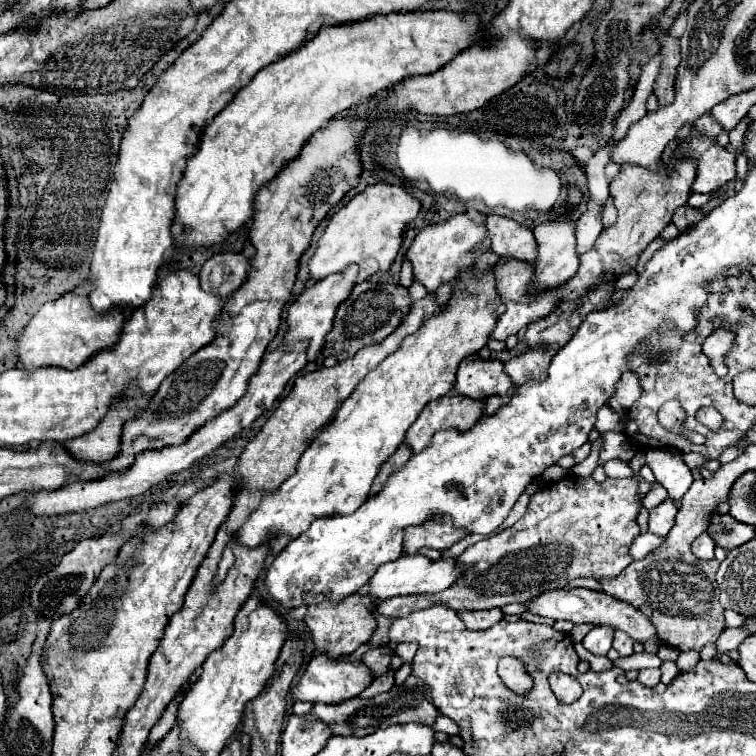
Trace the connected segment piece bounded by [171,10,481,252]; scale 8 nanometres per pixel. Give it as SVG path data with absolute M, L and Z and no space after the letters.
M441 10L391 12L387 16L371 16L359 22L323 26L313 40L289 52L279 62L265 66L205 128L199 150L187 158L187 168L177 182L175 218L171 226L175 248L193 252L221 244L231 232L239 230L253 216L255 194L259 188L273 180L295 156L299 156L301 144L305 144L313 132L323 128L327 120L367 98L373 98L379 92L389 90L407 76L431 74L439 70L455 54L479 40L481 34L477 32L475 14L459 16L455 12Z

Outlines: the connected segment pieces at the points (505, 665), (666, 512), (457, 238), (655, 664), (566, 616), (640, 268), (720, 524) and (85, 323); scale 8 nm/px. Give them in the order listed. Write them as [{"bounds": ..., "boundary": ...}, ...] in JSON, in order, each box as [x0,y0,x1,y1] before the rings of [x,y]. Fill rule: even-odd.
[{"bounds":[499,658,533,694],"boundary":[[[503,658],[499,662],[499,676],[517,694],[525,694],[533,686],[531,676],[527,676],[523,664],[515,658]]]},{"bounds":[649,498,677,536],"boundary":[[[667,498],[663,504],[659,504],[655,510],[649,512],[649,532],[657,536],[667,536],[667,532],[673,528],[677,516],[677,506],[671,498]]]},{"bounds":[407,212,491,292],"boundary":[[[467,212],[451,216],[443,224],[431,224],[423,228],[413,244],[407,248],[407,258],[413,262],[415,278],[429,290],[435,292],[443,282],[451,282],[459,276],[459,272],[471,268],[481,252],[487,252],[491,246],[491,234],[487,232],[485,218],[483,222],[475,222]]]},{"bounds":[613,652,661,670],"boundary":[[[641,652],[641,654],[631,654],[627,658],[617,658],[613,662],[617,668],[621,670],[643,670],[643,668],[659,668],[661,666],[661,660],[655,656],[655,654],[647,654],[647,652]]]},{"bounds":[525,588,657,644],"boundary":[[[559,588],[559,590],[543,592],[543,596],[537,596],[535,600],[529,600],[525,604],[525,608],[531,614],[545,616],[545,618],[551,618],[551,620],[571,620],[575,624],[591,622],[591,624],[597,624],[597,626],[621,628],[633,640],[643,642],[643,644],[647,640],[657,638],[655,626],[651,624],[651,620],[647,620],[647,616],[643,616],[643,612],[639,612],[637,608],[631,608],[631,604],[627,604],[627,602],[615,600],[613,596],[609,596],[605,592],[597,592],[597,590],[587,590],[587,588]]]},{"bounds":[635,238,667,275],"boundary":[[[656,238],[649,246],[644,250],[644,252],[639,257],[638,264],[635,268],[638,275],[641,275],[644,270],[647,262],[652,258],[653,254],[663,246],[663,244],[667,243],[666,240],[662,238]]]},{"bounds":[707,512,755,550],"boundary":[[[719,512],[711,514],[707,532],[713,536],[715,544],[725,550],[737,548],[737,546],[749,542],[751,538],[755,538],[755,528],[733,520],[729,514],[719,514]]]},{"bounds":[15,282,125,372],"boundary":[[[83,282],[81,286],[73,288],[65,296],[53,302],[45,302],[41,306],[41,310],[29,320],[23,332],[15,338],[17,366],[21,366],[23,370],[31,370],[31,372],[35,368],[49,368],[49,366],[75,370],[95,352],[109,348],[111,344],[117,342],[125,318],[121,312],[113,312],[109,316],[97,318],[89,304],[91,290],[93,286],[89,282]]]}]

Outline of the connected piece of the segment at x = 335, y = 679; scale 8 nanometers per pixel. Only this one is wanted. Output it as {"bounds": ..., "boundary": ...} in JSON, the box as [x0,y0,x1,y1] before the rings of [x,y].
{"bounds":[291,654,373,704],"boundary":[[[319,654],[319,656],[311,658],[311,662],[307,664],[301,680],[291,690],[291,694],[293,694],[295,702],[341,704],[341,702],[345,702],[349,698],[359,696],[371,682],[373,682],[373,676],[361,662],[349,662],[349,658],[345,658],[345,660],[331,660],[331,658],[323,656],[323,654]]]}

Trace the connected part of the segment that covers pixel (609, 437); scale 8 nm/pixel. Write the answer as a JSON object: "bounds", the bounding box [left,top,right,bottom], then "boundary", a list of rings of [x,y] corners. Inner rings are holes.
{"bounds":[601,432,635,464],"boundary":[[[603,432],[601,434],[601,464],[611,460],[611,458],[621,458],[621,460],[631,460],[635,450],[633,450],[635,442],[629,440],[629,436],[625,436],[623,432]]]}

